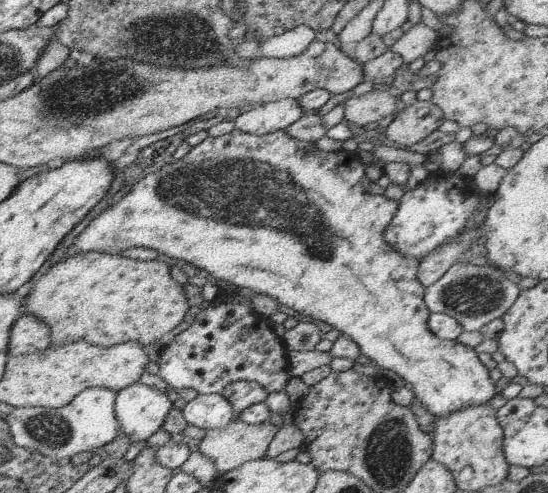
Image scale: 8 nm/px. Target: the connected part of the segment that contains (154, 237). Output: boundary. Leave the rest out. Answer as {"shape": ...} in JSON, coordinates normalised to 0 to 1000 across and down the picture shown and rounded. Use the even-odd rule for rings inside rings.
{"shape":[[[429,260],[407,276],[378,278],[334,320],[318,325],[316,331],[297,337],[281,353],[272,351],[254,369],[246,369],[239,385],[217,410],[208,410],[195,426],[188,426],[151,471],[141,475],[141,483],[130,495],[130,517],[166,509],[219,515],[224,507],[246,499],[286,507],[290,515],[308,519],[312,527],[334,527],[374,550],[378,564],[392,574],[414,572],[445,594],[487,596],[507,609],[513,619],[518,617],[529,635],[547,645],[573,645],[575,651],[586,649],[586,653],[597,653],[600,661],[611,661],[619,673],[633,677],[655,702],[659,718],[704,753],[728,759],[743,775],[745,785],[752,785],[755,803],[776,824],[776,832],[794,848],[812,848],[827,836],[838,836],[841,828],[863,828],[863,824],[889,819],[909,797],[903,775],[894,765],[892,748],[874,730],[863,706],[834,690],[801,686],[783,669],[779,653],[783,653],[786,633],[774,609],[777,582],[761,568],[761,548],[765,548],[768,527],[754,519],[735,519],[732,511],[717,507],[699,483],[703,462],[714,454],[721,430],[728,426],[728,406],[710,404],[697,387],[690,389],[684,371],[668,355],[670,337],[651,314],[651,308],[639,312],[628,302],[589,308],[577,298],[577,288],[531,280],[531,272],[520,272],[520,262],[473,276]]]}

